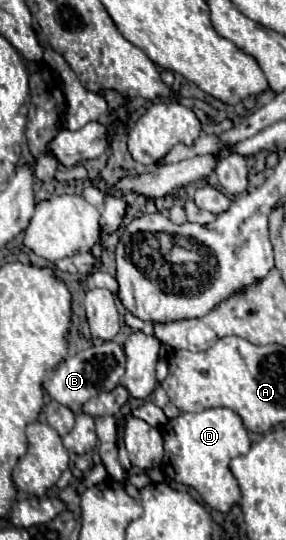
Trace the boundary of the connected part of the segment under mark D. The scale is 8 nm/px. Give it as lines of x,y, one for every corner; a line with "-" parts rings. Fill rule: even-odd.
208,408
196,414
180,414
162,426
162,440
162,470
168,478
192,486
210,508
220,512
228,512
240,500
240,486
228,464
232,458
248,452
250,438
236,412
230,408

